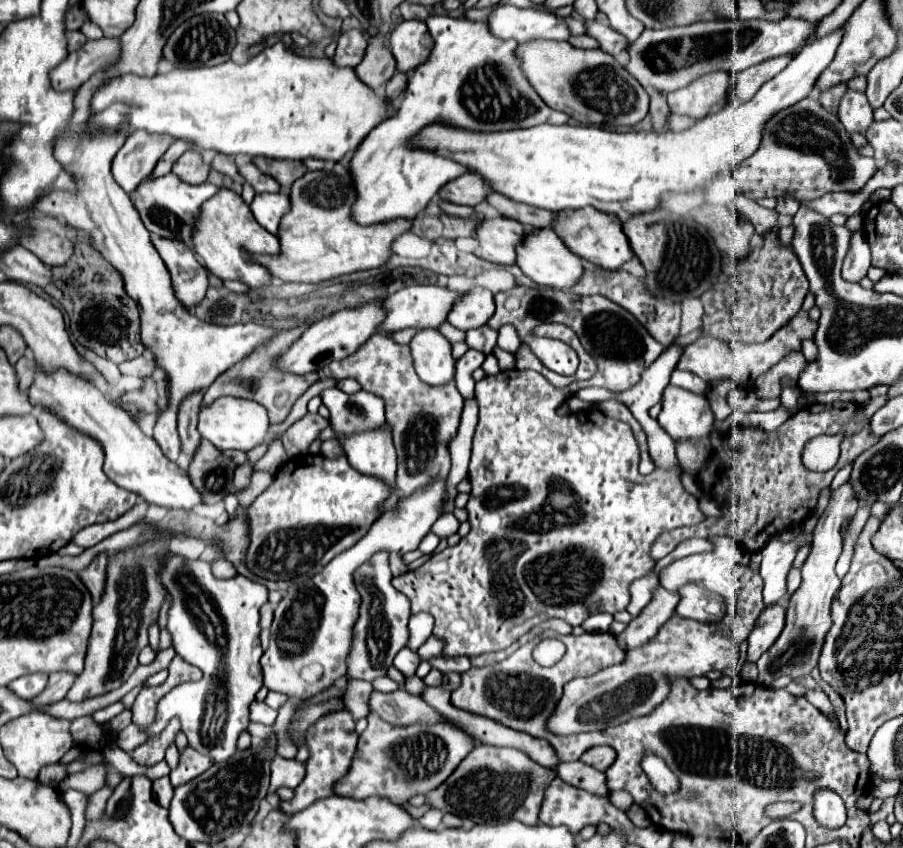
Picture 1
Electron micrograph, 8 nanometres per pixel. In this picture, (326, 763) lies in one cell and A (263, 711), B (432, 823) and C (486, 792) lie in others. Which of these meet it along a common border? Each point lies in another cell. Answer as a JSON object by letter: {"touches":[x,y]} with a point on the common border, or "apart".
{"A":"apart","B":"apart","C":"apart"}

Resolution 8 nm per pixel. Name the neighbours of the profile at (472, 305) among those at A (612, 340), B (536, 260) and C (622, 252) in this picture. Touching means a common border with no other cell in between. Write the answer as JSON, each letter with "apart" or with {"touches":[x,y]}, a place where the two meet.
{"A":{"touches":[494,309]},"B":"apart","C":"apart"}

